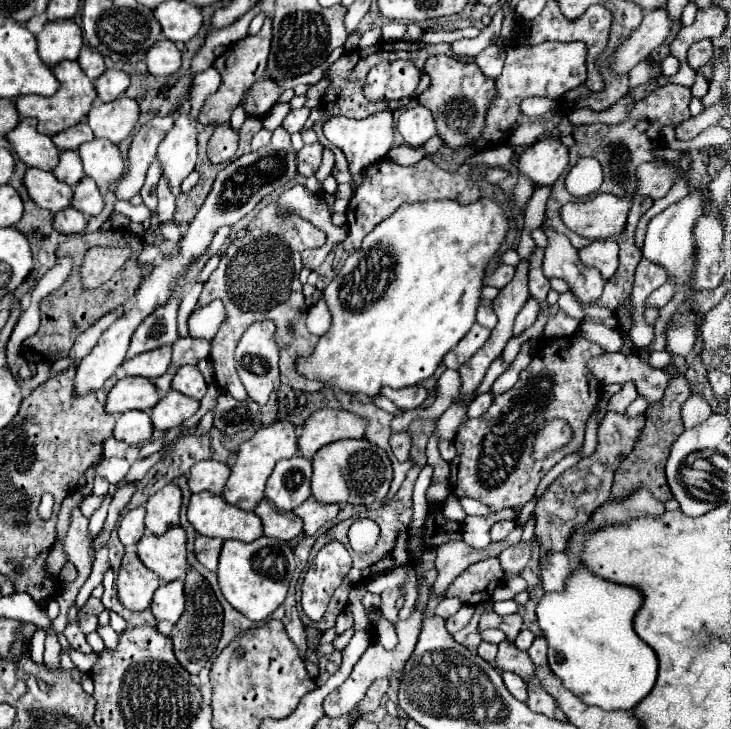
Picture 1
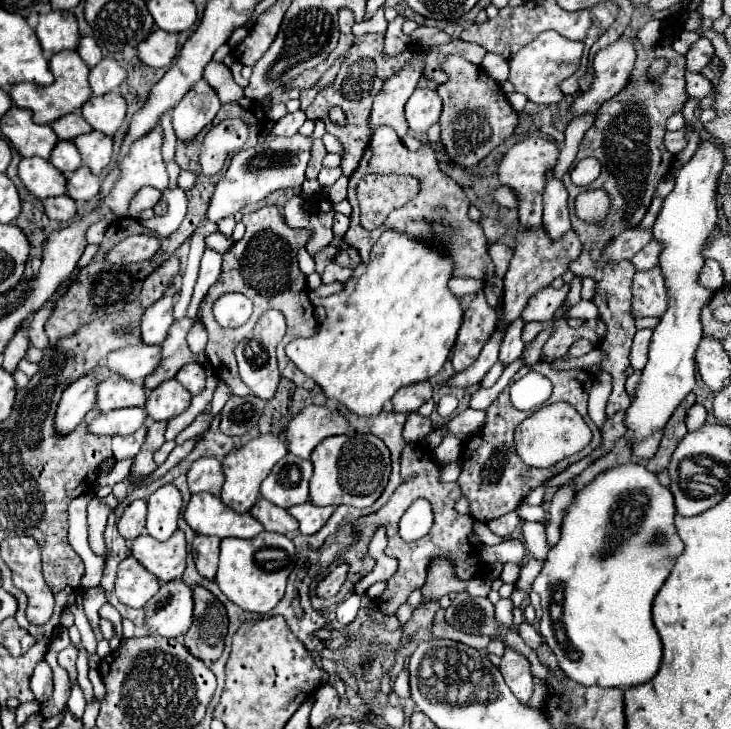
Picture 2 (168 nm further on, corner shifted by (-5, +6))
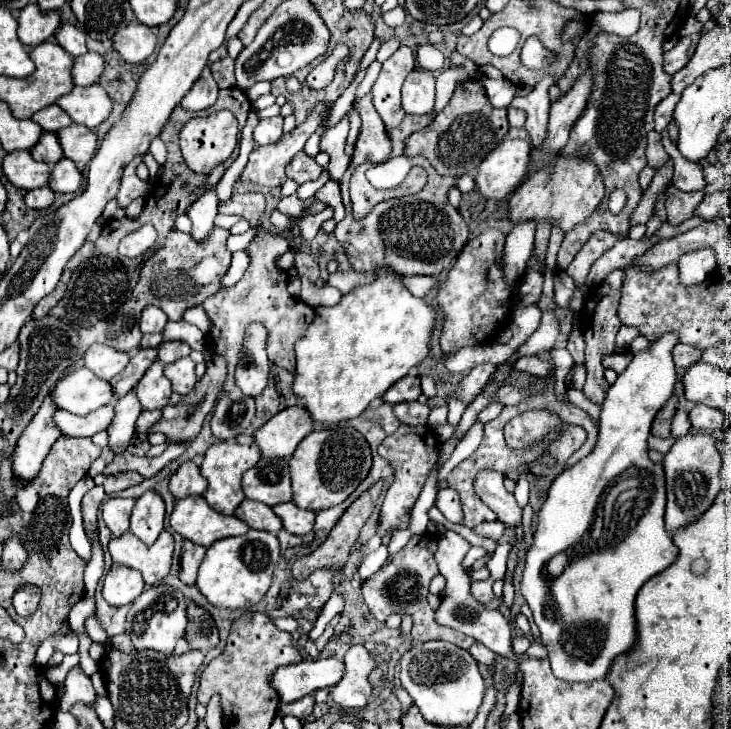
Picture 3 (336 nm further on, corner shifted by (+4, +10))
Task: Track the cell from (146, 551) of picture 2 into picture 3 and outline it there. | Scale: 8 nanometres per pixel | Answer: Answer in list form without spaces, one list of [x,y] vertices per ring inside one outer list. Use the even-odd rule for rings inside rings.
[[[164,530],[152,546],[146,546],[136,536],[126,532],[120,538],[112,538],[108,550],[116,564],[138,570],[146,584],[154,584],[164,580],[170,572],[174,540],[172,534]]]

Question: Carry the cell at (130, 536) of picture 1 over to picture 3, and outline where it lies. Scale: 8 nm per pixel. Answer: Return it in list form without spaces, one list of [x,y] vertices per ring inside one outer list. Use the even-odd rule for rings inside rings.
[[[110,498],[100,506],[102,518],[114,536],[122,536],[124,532],[128,532],[132,506],[134,506],[134,500],[128,500],[128,498]]]

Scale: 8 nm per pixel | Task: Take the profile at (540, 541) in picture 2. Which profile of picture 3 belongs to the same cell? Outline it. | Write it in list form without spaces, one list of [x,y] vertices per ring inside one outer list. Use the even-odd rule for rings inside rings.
[[[480,470],[474,478],[474,490],[480,500],[498,514],[498,520],[516,528],[522,518],[522,510],[518,508],[514,496],[506,492],[502,482],[504,474],[496,474],[496,470]]]

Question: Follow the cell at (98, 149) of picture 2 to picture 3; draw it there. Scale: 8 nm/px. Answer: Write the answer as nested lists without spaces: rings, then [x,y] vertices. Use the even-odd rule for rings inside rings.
[[[72,124],[64,130],[58,130],[56,136],[64,150],[64,156],[70,158],[78,170],[84,170],[96,152],[96,132],[82,124]]]

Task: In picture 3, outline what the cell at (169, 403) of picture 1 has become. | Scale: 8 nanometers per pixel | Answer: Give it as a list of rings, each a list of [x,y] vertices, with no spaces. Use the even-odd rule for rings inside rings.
[[[154,362],[144,378],[136,384],[136,394],[138,400],[142,404],[144,410],[154,410],[154,408],[164,408],[170,400],[172,394],[172,386],[168,382],[168,378],[162,372],[164,366],[160,366],[160,362]]]

